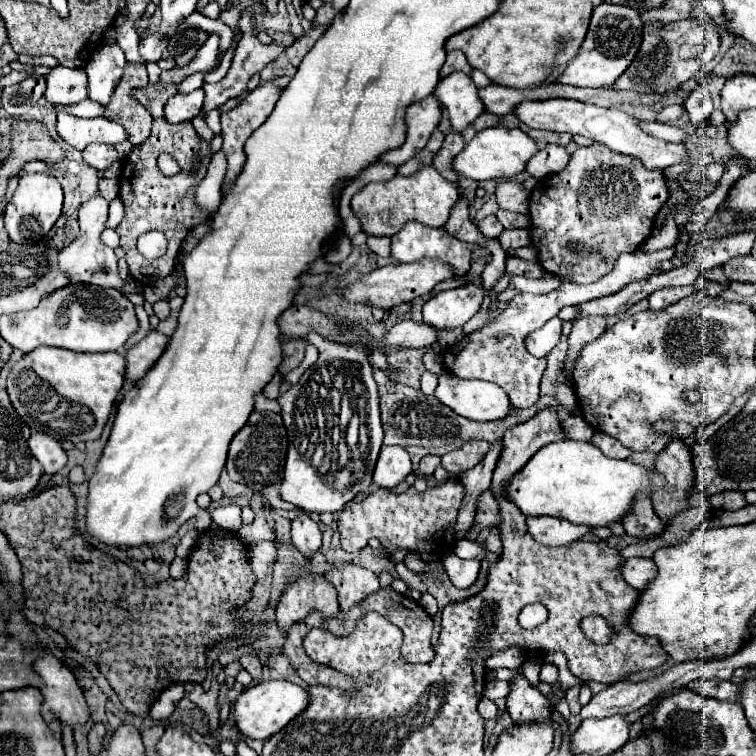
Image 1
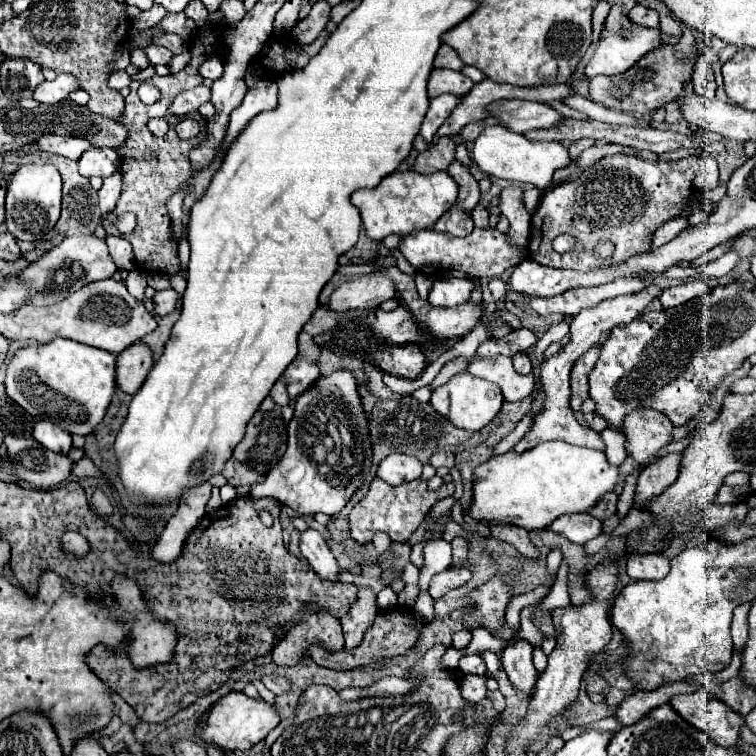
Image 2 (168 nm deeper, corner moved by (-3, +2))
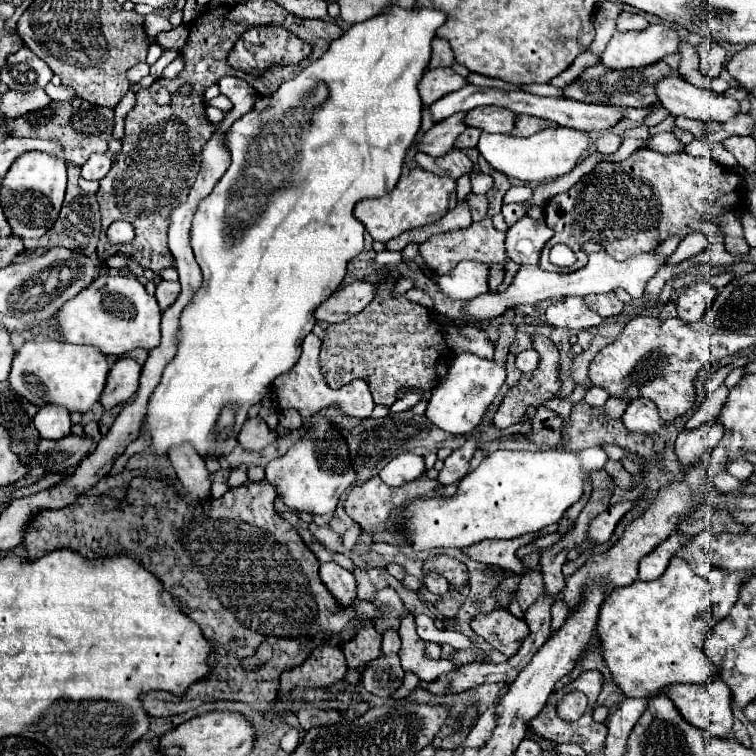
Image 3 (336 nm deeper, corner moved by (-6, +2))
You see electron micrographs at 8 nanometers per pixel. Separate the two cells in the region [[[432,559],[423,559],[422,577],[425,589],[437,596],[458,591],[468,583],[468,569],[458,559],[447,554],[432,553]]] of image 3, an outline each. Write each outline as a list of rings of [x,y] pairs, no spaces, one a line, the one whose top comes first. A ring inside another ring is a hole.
[[[432,553],[432,559],[423,559],[423,571],[434,571],[446,578],[451,591],[458,591],[468,583],[468,569],[458,559],[447,554]]]
[[[425,571],[422,577],[425,589],[437,596],[443,596],[445,593],[451,591],[450,584],[447,583],[446,578],[434,571]]]

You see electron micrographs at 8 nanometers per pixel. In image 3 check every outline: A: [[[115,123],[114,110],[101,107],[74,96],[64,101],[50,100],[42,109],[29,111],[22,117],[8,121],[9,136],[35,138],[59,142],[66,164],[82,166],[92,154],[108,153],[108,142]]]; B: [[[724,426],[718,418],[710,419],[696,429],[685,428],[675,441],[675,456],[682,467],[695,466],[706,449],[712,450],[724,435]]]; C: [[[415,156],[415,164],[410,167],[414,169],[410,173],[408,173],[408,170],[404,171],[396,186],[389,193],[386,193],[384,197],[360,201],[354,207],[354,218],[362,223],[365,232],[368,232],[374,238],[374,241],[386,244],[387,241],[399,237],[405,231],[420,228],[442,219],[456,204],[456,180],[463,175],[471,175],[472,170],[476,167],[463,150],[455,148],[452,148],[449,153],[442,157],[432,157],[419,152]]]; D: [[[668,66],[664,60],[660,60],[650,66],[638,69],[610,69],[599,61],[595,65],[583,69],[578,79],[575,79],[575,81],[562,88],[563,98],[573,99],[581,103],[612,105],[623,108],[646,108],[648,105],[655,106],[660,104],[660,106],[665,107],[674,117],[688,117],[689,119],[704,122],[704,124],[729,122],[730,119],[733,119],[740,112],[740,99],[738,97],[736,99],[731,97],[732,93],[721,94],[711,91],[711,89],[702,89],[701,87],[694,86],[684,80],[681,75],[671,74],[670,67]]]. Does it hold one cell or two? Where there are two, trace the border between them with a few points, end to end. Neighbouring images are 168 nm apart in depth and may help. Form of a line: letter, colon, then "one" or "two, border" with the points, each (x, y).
A: one
B: one
C: two, border (414, 165), (421, 166), (435, 174), (450, 176), (455, 180)
D: two, border (671, 74), (666, 74), (653, 86), (659, 103)

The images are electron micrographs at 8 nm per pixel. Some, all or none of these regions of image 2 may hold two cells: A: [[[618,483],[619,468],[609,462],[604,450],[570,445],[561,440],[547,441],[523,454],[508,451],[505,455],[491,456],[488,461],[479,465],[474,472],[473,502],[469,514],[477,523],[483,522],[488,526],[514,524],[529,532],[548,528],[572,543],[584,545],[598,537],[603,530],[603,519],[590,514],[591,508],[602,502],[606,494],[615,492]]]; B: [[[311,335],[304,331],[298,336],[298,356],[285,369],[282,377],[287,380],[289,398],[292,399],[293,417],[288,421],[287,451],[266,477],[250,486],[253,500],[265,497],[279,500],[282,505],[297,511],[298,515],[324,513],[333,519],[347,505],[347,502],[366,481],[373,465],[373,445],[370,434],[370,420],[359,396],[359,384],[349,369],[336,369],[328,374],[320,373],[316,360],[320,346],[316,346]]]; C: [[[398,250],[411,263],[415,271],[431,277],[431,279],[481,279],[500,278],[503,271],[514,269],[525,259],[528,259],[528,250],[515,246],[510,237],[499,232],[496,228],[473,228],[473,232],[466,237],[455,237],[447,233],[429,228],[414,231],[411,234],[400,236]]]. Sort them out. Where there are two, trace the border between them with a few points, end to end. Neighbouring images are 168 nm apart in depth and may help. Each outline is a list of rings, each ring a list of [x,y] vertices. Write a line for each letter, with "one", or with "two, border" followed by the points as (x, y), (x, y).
A: two, border (589, 514), (562, 514), (547, 527)
B: two, border (321, 373), (305, 390), (292, 400)
C: one

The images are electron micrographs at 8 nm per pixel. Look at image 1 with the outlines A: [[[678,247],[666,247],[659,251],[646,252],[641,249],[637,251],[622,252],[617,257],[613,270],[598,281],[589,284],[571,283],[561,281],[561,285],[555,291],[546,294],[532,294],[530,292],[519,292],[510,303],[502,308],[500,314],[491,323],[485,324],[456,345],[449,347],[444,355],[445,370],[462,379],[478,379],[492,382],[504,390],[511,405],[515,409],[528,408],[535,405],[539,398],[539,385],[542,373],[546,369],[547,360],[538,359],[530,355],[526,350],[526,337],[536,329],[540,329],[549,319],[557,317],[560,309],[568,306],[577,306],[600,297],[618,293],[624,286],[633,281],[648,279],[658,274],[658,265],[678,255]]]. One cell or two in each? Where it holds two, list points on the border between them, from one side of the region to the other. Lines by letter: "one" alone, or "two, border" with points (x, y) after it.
A: one

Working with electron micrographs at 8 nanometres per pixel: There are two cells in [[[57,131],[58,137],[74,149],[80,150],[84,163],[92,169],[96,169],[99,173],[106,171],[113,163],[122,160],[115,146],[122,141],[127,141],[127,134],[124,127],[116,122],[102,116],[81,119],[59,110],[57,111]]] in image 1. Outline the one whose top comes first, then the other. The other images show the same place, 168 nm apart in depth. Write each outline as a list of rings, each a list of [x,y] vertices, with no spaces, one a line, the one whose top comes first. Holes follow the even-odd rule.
[[[61,110],[57,111],[58,137],[80,152],[92,143],[114,145],[127,141],[122,125],[102,116],[91,119],[73,117]]]
[[[92,143],[82,151],[84,163],[99,173],[106,171],[113,163],[121,162],[121,157],[114,145]]]

